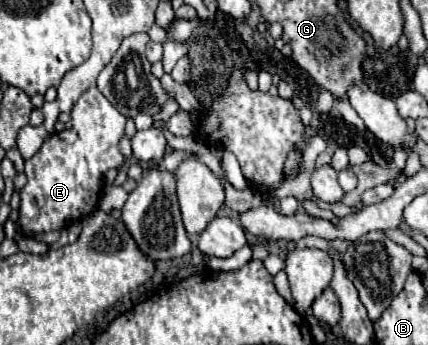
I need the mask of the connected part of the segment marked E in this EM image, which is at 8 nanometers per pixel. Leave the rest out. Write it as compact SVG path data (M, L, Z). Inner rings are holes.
M93 86L81 94L71 110L71 130L55 132L43 142L37 154L25 160L27 184L20 191L19 226L26 235L43 234L49 230L63 230L63 226L75 222L81 216L91 214L99 206L103 174L109 168L121 168L125 156L119 150L119 140L125 136L127 118Z

